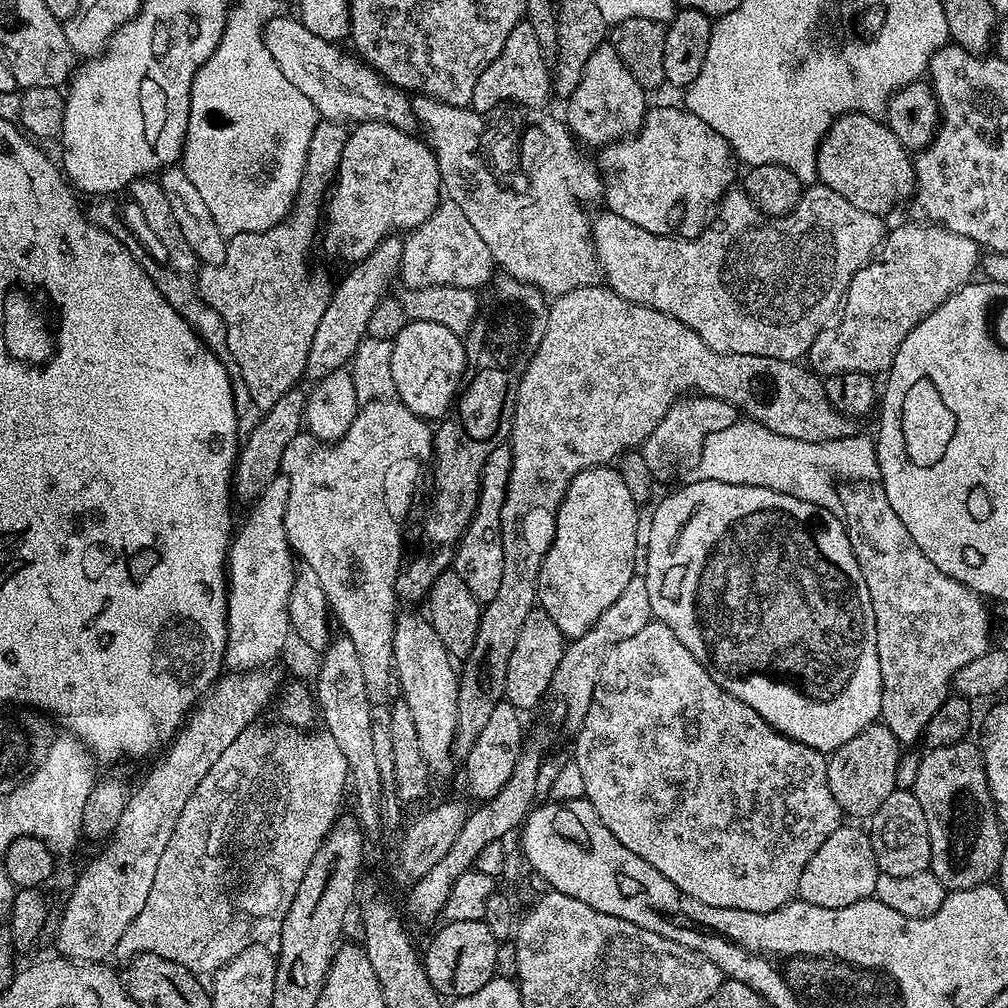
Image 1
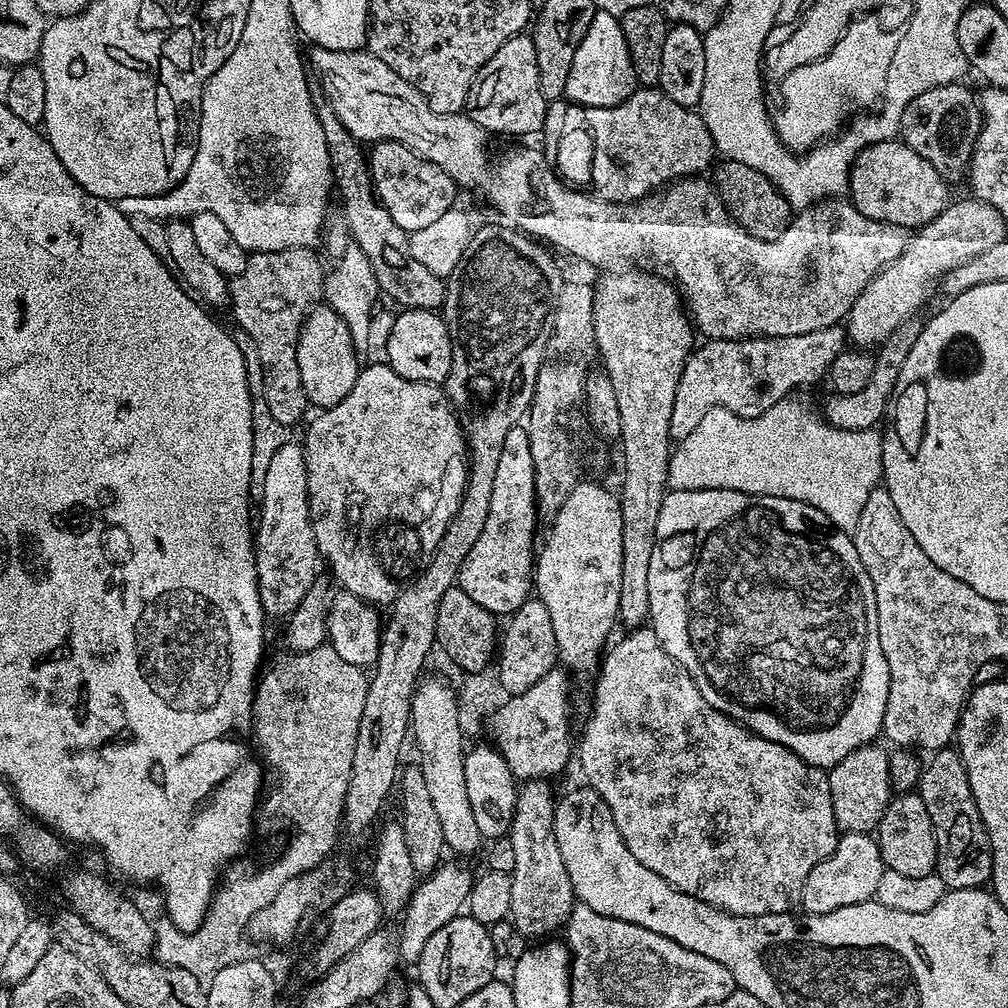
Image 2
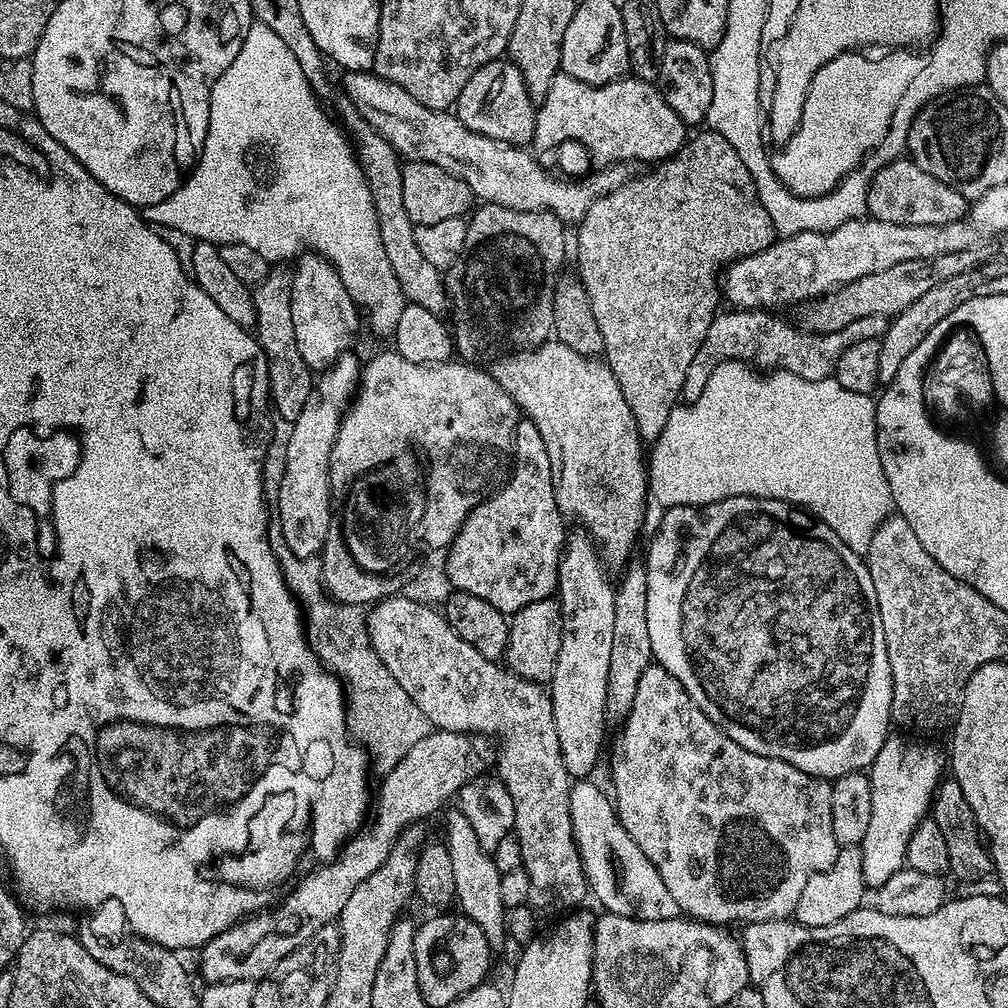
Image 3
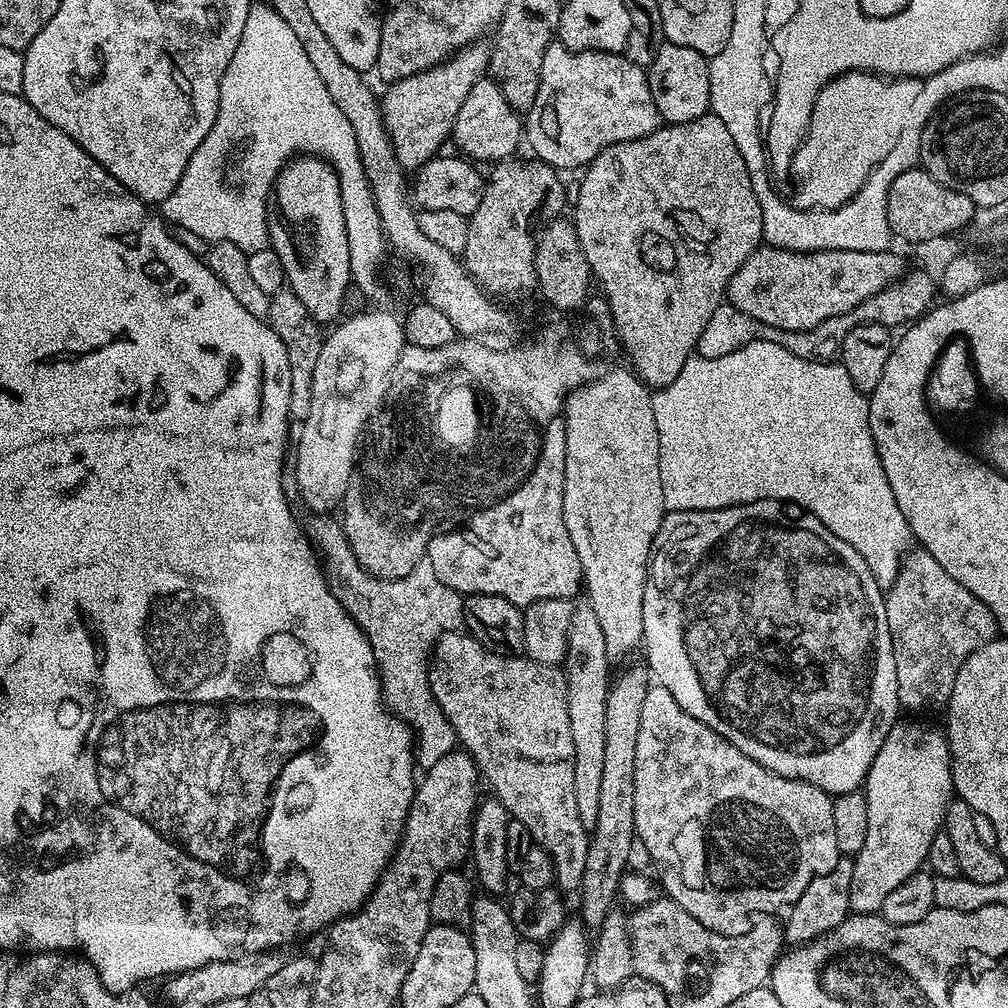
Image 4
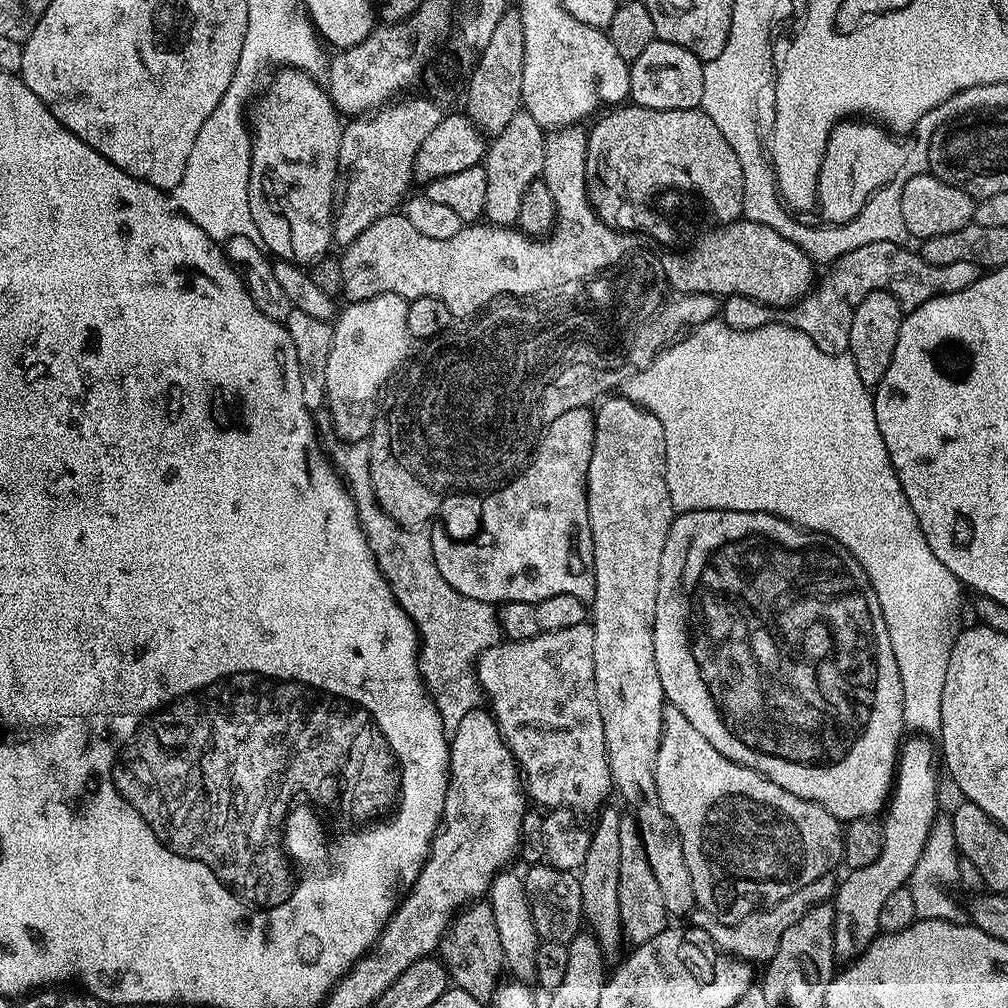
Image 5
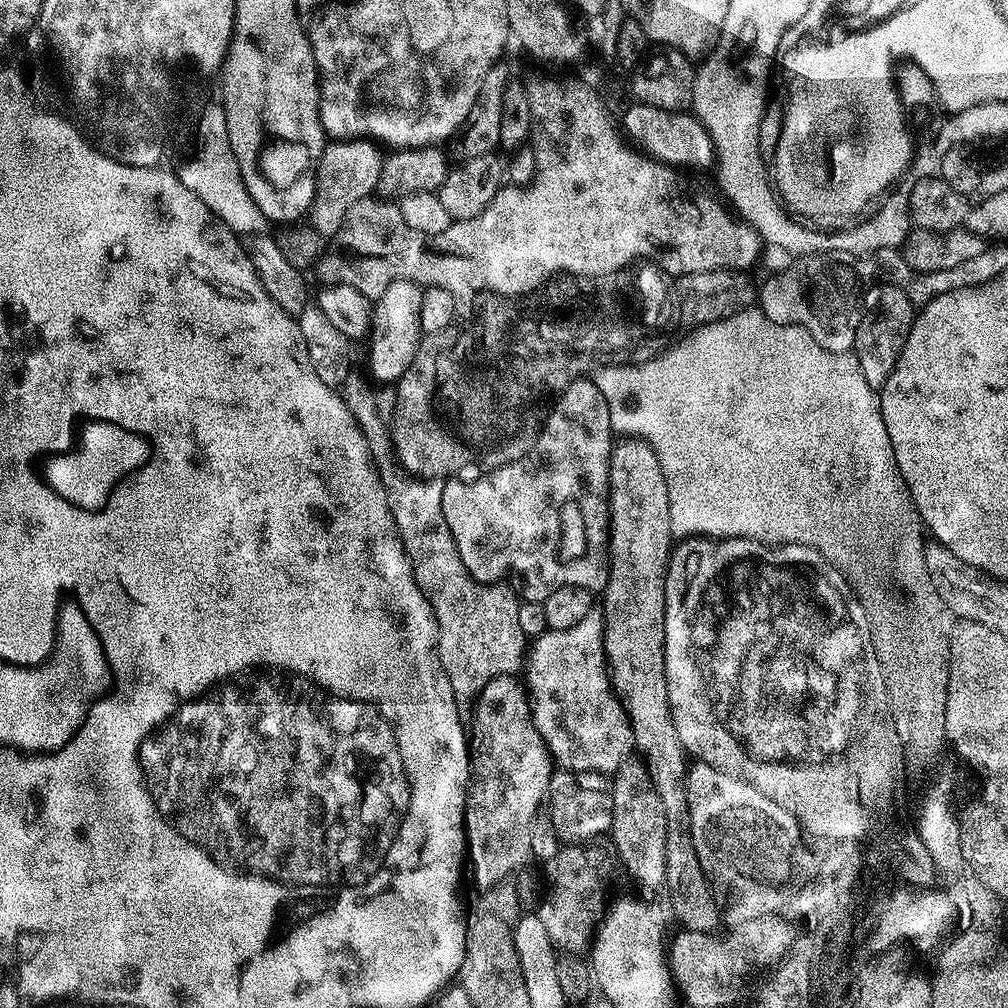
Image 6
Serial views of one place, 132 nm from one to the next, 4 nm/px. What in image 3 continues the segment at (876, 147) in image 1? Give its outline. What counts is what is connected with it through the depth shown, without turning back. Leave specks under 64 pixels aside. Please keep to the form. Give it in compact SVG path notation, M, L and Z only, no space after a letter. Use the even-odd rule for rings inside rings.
M901 158L882 166L874 174L868 191L867 215L874 220L894 222L898 226L942 226L946 222L965 219L970 201L958 190L938 182L934 174L926 174L911 158Z

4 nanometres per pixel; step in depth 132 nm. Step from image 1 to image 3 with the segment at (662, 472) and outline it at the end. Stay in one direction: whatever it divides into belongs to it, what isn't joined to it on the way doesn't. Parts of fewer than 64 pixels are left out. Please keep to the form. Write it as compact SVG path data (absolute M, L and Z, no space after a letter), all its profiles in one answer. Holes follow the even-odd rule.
M742 308L739 310L721 311L710 322L710 330L706 330L706 338L702 338L702 346L698 346L698 354L694 354L694 362L690 362L690 370L686 370L686 382L682 393L685 401L691 402L702 394L708 381L708 375L728 360L743 360L745 364L760 370L779 370L798 374L798 378L807 380L827 380L838 366L838 358L854 342L863 340L879 340L887 330L889 317L871 316L858 318L858 322L850 322L850 326L842 326L837 332L805 332L799 327L791 328L779 320L779 315L759 308Z

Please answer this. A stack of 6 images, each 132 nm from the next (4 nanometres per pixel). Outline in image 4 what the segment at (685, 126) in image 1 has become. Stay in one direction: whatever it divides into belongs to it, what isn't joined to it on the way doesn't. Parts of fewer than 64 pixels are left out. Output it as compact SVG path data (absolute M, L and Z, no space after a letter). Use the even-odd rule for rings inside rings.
M553 42L542 54L538 94L522 128L535 159L557 170L580 170L600 149L642 138L661 124L658 106L650 98L647 71L627 55L574 52L564 44Z

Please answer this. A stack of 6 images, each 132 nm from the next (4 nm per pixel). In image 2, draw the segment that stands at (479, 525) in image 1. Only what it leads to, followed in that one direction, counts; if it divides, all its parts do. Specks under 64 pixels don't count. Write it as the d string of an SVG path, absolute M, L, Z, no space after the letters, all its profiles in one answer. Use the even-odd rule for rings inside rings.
M517 426L510 430L510 434L506 434L506 438L502 438L502 454L498 458L498 471L496 471L494 477L494 490L490 497L490 514L486 514L486 527L483 528L478 542L474 542L474 547L470 549L470 554L466 554L466 562L462 562L462 570L458 581L458 587L466 590L466 594L470 594L470 598L474 598L474 602L478 602L478 606L490 610L497 617L504 618L516 612L518 606L522 606L522 602L526 602L533 595L534 548L532 552L532 543L536 540L536 516L538 517L538 505L536 503L536 483L534 482L534 454L530 452L530 438L528 437L527 427Z

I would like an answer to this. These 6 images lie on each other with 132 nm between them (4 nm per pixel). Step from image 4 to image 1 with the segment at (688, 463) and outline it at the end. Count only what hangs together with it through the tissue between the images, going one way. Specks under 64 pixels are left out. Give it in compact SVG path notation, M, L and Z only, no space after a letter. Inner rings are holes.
M744 418L726 426L726 430L718 430L706 438L700 461L696 463L694 469L694 476L697 480L762 486L781 492L786 497L799 490L803 493L802 498L806 502L814 502L820 508L839 513L838 481L875 481L880 474L877 447L877 441L873 437L871 440L863 434L821 444L802 442L798 438L786 438L782 434L774 434L774 430L756 423L751 418Z

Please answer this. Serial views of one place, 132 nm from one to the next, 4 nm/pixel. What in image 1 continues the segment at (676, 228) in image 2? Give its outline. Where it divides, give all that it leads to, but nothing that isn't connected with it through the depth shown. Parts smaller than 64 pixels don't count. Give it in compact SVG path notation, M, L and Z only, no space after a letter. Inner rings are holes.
M295 15L275 16L262 28L266 50L270 58L278 62L278 70L282 70L283 76L293 86L298 86L306 98L310 98L323 119L352 120L353 125L377 120L401 128L404 132L412 132L417 127L411 99L401 89L389 84L376 69L368 67L355 55L347 56L333 41L310 34L310 30L306 30L304 23ZM819 182L803 189L798 206L793 212L775 218L758 210L758 206L754 206L754 202L743 190L729 190L718 205L716 219L709 223L701 236L695 236L692 240L650 234L648 230L642 230L642 226L634 226L634 222L626 222L626 218L622 218L618 214L607 210L601 212L600 217L592 220L592 245L596 247L599 271L602 273L603 279L604 276L608 279L605 280L607 287L611 288L613 292L626 298L632 304L641 304L647 308L658 310L670 318L678 318L678 322L690 326L690 330L694 330L694 334L698 334L698 338L702 338L702 342L706 342L706 346L719 352L754 354L762 358L778 358L793 362L807 357L812 351L812 344L815 340L821 339L820 331L828 323L831 325L837 319L838 313L843 309L844 295L848 292L854 274L858 274L858 270L862 270L868 265L869 260L876 255L880 245L883 244L886 235L885 221L881 217L866 214L866 210L858 210L858 206L850 206L850 202L846 202L846 198L842 198L842 194L834 194L834 190L830 190L825 184Z

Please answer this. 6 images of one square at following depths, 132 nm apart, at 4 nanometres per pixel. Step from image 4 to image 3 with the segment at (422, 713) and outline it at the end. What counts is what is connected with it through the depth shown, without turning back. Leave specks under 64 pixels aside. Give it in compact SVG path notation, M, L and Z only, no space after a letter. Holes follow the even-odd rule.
M291 552L288 560L284 560L280 568L284 571L284 581L288 583L288 589L292 591L301 609L306 613L306 632L310 637L312 651L329 672L338 674L346 689L346 723L351 739L366 745L371 767L375 771L377 768L377 773L383 774L394 770L394 766L398 766L398 762L406 758L407 752L421 738L426 738L428 732L433 731L431 722L426 718L426 714L422 714L422 710L418 710L418 706L414 706L414 698L410 698L410 694L406 694L406 690L402 690L402 686L394 682L390 670L382 666L378 654L368 640L365 609L359 604L337 604L326 595L319 559L297 560Z

